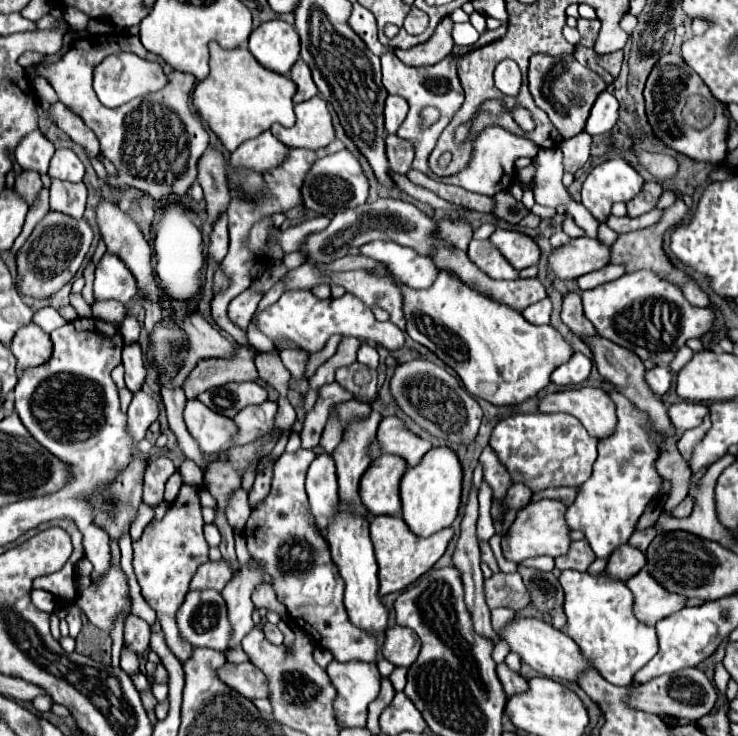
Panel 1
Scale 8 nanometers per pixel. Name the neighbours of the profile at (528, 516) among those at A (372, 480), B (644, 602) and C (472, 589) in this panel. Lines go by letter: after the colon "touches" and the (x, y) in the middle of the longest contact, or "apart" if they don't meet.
A: apart
B: apart
C: apart

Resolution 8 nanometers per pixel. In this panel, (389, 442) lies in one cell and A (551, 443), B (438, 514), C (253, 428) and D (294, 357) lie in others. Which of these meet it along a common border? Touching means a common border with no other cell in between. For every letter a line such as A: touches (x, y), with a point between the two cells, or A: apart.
A: apart
B: touches (420, 459)
C: apart
D: apart

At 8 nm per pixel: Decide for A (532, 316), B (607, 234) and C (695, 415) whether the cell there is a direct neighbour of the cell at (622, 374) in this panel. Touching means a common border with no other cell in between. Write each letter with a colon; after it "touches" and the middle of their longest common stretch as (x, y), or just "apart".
A: apart
B: apart
C: touches (670, 421)

